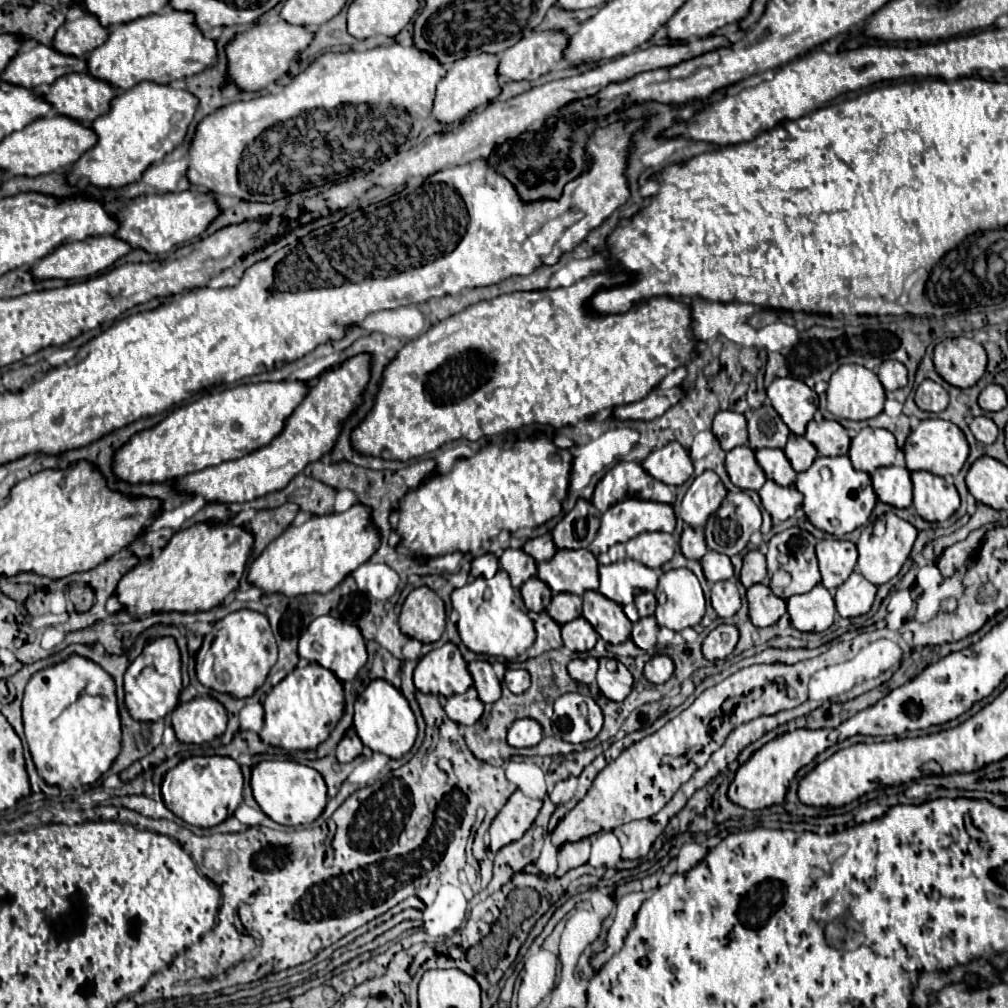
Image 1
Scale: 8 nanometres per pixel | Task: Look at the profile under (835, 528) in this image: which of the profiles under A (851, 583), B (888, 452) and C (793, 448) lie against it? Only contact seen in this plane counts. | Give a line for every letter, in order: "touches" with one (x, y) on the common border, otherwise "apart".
A: apart
B: touches (857, 469)
C: touches (810, 464)

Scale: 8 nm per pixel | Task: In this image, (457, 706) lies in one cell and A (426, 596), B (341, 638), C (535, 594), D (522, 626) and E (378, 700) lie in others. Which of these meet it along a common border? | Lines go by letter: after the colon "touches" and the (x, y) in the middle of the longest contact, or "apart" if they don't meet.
A: apart
B: apart
C: apart
D: apart
E: apart

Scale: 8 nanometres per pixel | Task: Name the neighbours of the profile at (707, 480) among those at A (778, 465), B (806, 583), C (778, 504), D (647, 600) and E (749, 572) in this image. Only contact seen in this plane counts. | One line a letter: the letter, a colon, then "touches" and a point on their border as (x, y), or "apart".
A: apart
B: apart
C: apart
D: apart
E: apart

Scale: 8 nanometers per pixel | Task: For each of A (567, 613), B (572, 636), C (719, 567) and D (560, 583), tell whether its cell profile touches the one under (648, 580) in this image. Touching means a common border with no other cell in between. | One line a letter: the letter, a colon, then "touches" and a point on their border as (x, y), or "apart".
A: apart
B: apart
C: apart
D: touches (599, 577)

